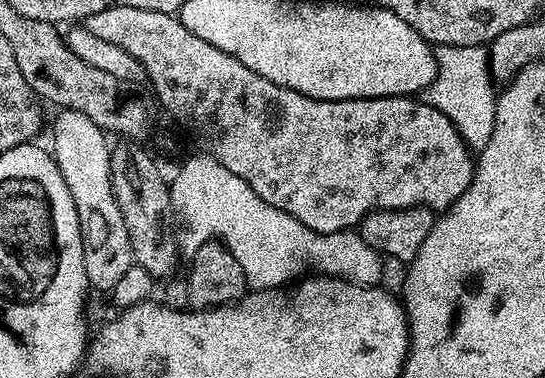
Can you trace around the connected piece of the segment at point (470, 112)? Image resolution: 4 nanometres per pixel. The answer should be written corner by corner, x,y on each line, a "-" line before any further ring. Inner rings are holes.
437,46
434,53
436,55
436,79
427,88
426,100
438,112
442,112
442,116
446,116
446,120
450,120
450,124
454,124
454,128
458,128
458,132
469,150
479,152
490,140
492,117
496,111
498,97
497,91
495,89
492,91
494,82
486,65
487,49
484,46

